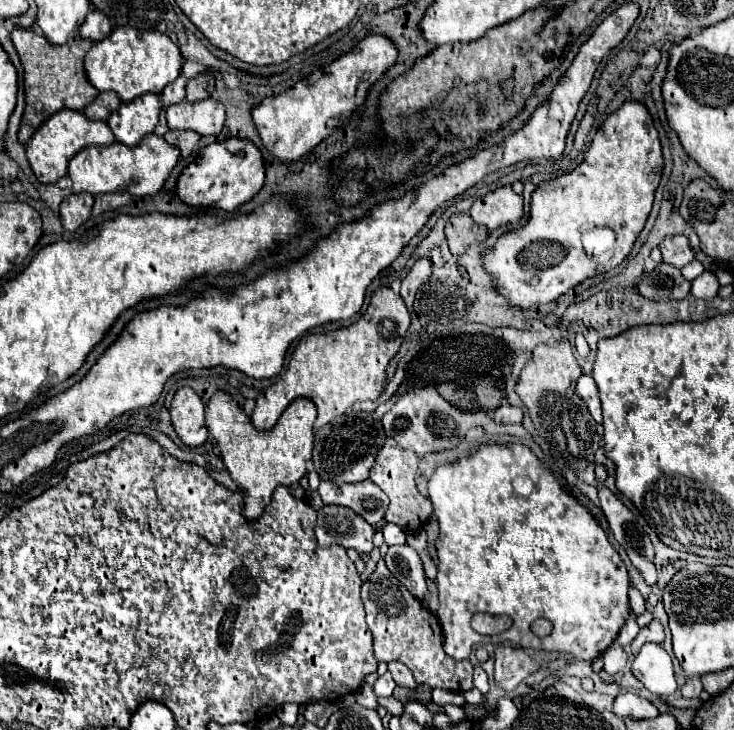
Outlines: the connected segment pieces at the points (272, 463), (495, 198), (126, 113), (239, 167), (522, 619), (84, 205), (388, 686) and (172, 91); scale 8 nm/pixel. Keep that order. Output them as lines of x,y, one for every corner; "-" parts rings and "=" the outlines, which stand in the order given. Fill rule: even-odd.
216,392
210,398
206,406
206,428
220,448
220,458
230,478
238,484
238,488
244,494
242,516
246,520
254,522
264,512
266,504
272,498
272,492
278,486
290,488
306,474
306,462
312,458
314,420
316,420
316,406
310,400
298,398
284,410
278,424
272,430
260,432
252,426
250,418
228,394
=
502,186
494,192
488,192
486,196
478,198
470,208
472,220
476,224
484,224
490,232
504,224
516,224
522,218
522,214
522,196
516,194
510,186
=
144,94
132,102
120,104
120,108
108,118
108,126
116,142
136,146
144,136
152,134
160,118
160,108
156,94
=
228,138
224,142
206,146
200,156
184,168
178,178
178,196
190,206
216,206
226,212
234,212
238,206
248,202
262,188
266,168
260,150
242,138
=
484,444
480,446
476,452
472,454
462,454
456,462
446,462
446,464
440,464
434,474
430,476
430,482
428,482
428,498
432,500
432,506
434,506
434,516
438,518
438,526
440,526
440,532
438,532
438,540
436,540
436,550
438,550
438,560
440,560
440,572
438,572
438,578
436,578
436,584
438,584
438,594
440,594
440,608
438,608
438,620
440,620
440,626
442,626
442,634
444,634
444,650
450,658
454,660
466,660
472,652
472,648
476,644
486,644
486,642
492,642
492,644
500,644
502,640
508,640
516,646
522,646
522,648
534,648
534,650
558,650
558,652
566,652
570,654
572,658
578,658
578,660
594,660
596,656
600,656
618,636
618,630
622,628
624,624
624,618
628,616
630,610
630,604
628,604
628,586
630,586
630,578
628,578
628,572
626,572
626,566
620,558
620,554
612,548
612,544
608,542
604,530
600,528
600,524
592,518
592,514
582,508
578,504
578,500
574,496
570,496
564,488
560,488
558,480
552,476
552,472
538,460
538,456
524,444
-
516,476
528,476
532,482
534,482
534,490
530,496
518,496
512,488
512,480
-
478,612
488,612
488,614
508,614
514,624
498,634
498,636
482,636
478,632
472,630
470,626
470,618
-
536,618
548,618
552,624
554,624
554,632
548,636
548,638
538,638
536,634
532,634
530,630
530,624
536,620
=
86,192
82,194
70,194
66,200
60,204
60,220
64,230
74,232
78,226
82,226
90,218
94,198
=
386,672
386,674
382,674
378,680
376,680
376,684
374,684
374,692
376,692
376,696
392,696
392,690
396,688
396,682
394,682
394,678
=
180,74
172,84
168,84
162,92
162,104
170,106
170,104
176,104
176,102
182,102
184,96
186,96
186,92
184,92
186,82
188,82
188,78
184,74

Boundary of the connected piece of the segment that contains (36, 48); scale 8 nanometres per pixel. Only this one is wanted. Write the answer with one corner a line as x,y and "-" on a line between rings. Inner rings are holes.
14,28
10,38
24,66
26,108
18,130
18,142
26,144
30,136
38,130
38,126
46,122
52,114
60,112
62,108
82,110
86,104
90,104
90,100
94,100
94,96
98,96
98,90
94,90
94,86
88,84
82,68
84,56
90,50
92,42
76,36
64,46
52,46
42,34
36,34
32,28

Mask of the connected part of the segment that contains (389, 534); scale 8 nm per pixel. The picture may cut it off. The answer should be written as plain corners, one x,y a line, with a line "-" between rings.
386,524
382,528
382,534
384,534
384,542
388,546
394,546
394,544
404,544
406,540
406,534
402,532
402,528
398,528
396,524

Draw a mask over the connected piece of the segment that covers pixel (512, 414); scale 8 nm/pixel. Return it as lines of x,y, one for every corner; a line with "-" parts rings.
504,402
502,406
498,406
498,408
492,412
492,418
494,418
494,422
498,422
498,424
522,424
524,412
522,412
520,408
514,408
514,406
510,406
508,402

